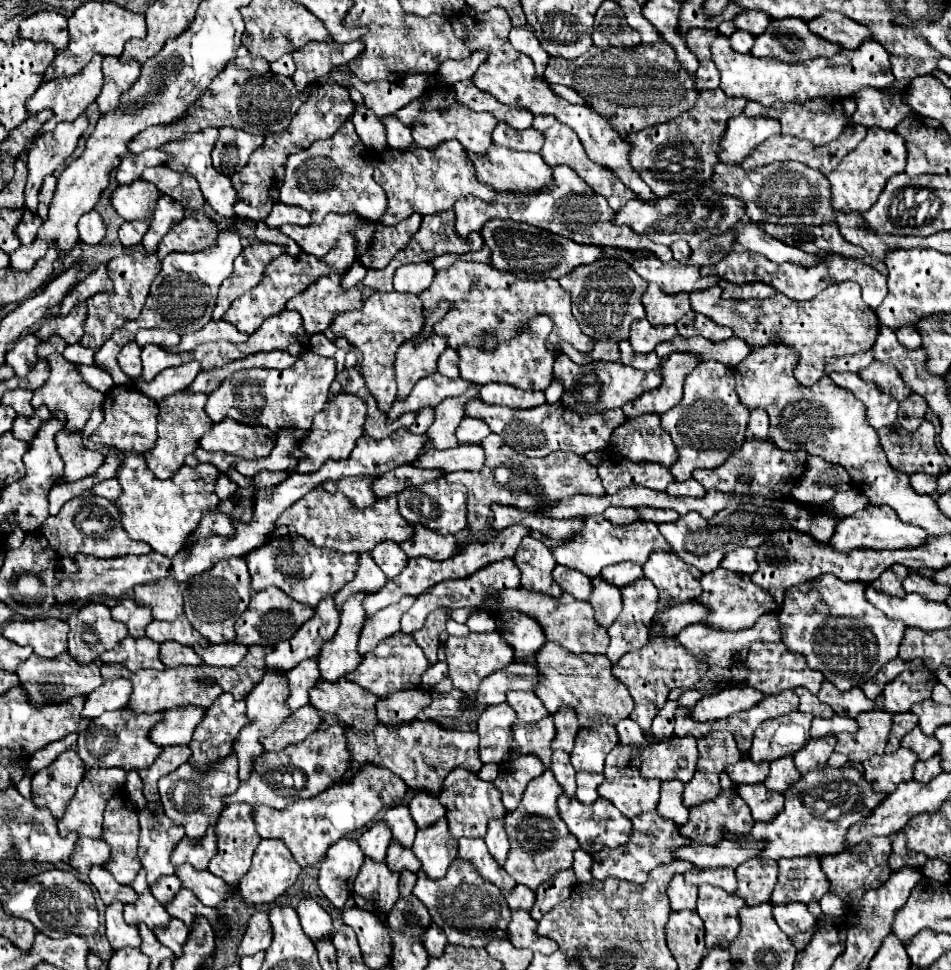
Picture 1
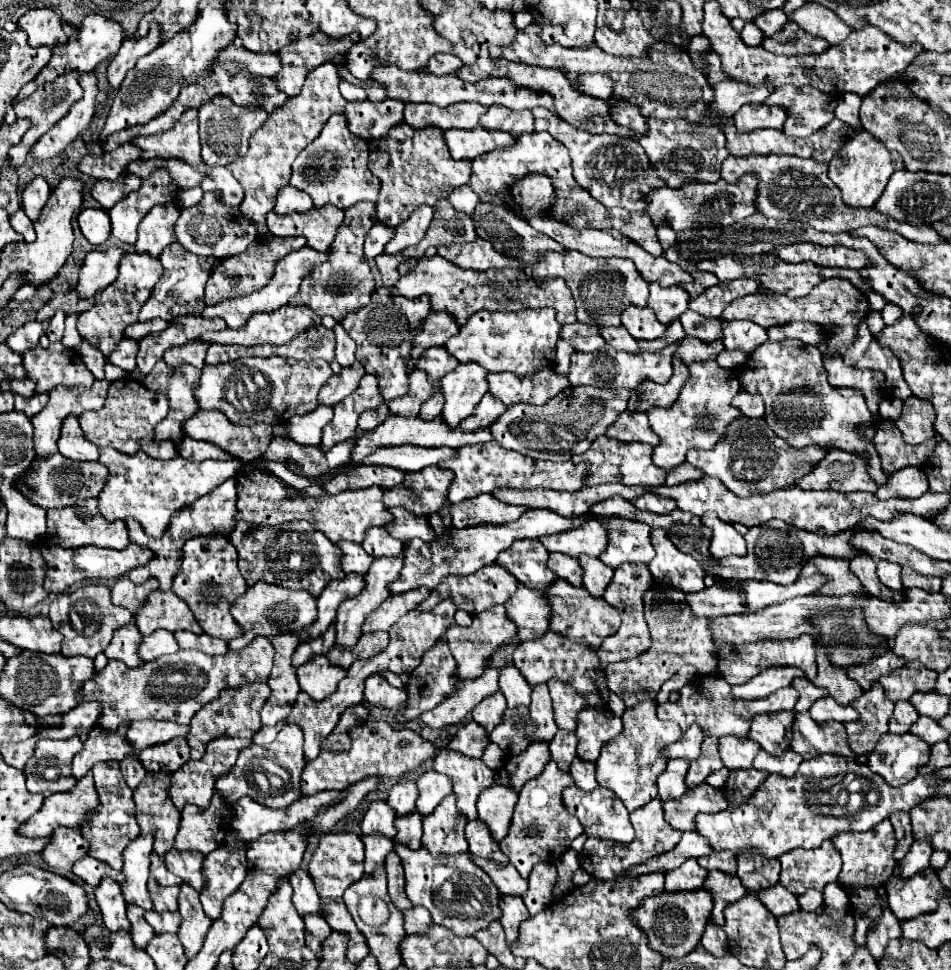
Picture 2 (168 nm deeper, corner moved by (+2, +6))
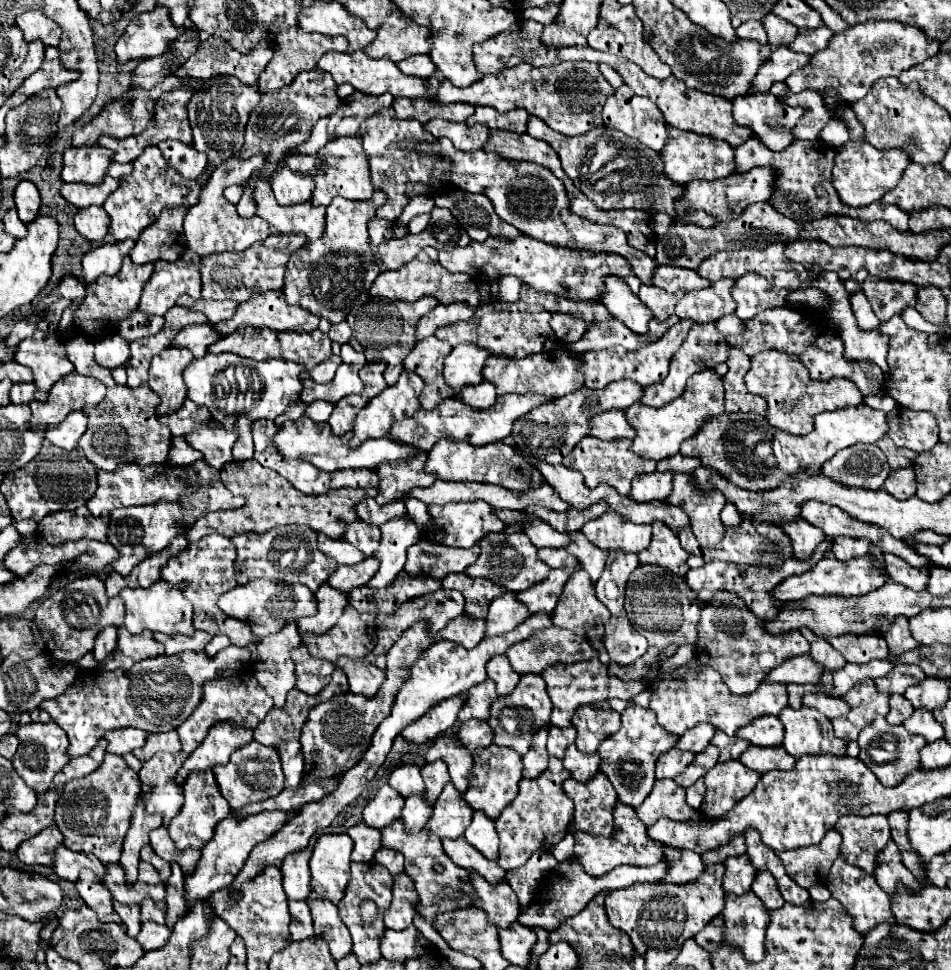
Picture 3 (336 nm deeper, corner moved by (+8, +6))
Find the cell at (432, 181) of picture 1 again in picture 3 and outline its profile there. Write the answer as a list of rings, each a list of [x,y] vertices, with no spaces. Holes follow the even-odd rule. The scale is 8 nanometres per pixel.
[[[392,108],[378,110],[376,114],[372,114],[372,118],[366,118],[360,124],[360,136],[364,140],[364,150],[370,160],[372,186],[376,190],[382,190],[388,196],[386,204],[376,212],[378,218],[396,220],[412,196],[438,194],[436,190],[440,190],[440,186],[442,186],[440,178],[446,174],[448,162],[440,160],[438,156],[428,156],[428,154],[418,154],[418,152],[402,152],[398,148],[398,142],[402,142],[402,140],[414,140],[414,142],[432,142],[434,140],[420,122],[400,120],[400,118],[396,118]]]

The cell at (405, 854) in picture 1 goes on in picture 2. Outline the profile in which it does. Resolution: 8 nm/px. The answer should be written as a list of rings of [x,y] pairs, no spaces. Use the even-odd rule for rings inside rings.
[[[414,812],[410,818],[396,818],[394,822],[396,826],[396,838],[394,844],[404,844],[410,850],[418,850],[420,838],[422,838],[422,816],[418,812]]]

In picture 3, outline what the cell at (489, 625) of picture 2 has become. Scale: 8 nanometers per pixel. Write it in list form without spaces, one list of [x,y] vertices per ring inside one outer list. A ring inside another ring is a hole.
[[[506,592],[490,604],[490,612],[486,616],[486,636],[510,632],[528,616],[530,610],[516,598],[516,594]]]

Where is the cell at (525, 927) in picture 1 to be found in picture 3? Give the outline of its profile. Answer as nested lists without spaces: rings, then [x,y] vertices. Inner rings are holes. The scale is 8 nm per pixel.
[[[468,870],[468,878],[472,884],[472,892],[476,892],[474,904],[488,914],[488,920],[496,928],[504,928],[516,922],[520,914],[520,904],[516,902],[516,894],[512,894],[512,888],[506,882],[490,884],[474,870]]]

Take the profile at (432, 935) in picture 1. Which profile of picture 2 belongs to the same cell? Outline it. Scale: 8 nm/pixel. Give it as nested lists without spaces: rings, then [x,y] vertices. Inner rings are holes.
[[[414,906],[412,910],[404,912],[404,926],[408,934],[426,934],[432,924],[430,914],[422,906]]]

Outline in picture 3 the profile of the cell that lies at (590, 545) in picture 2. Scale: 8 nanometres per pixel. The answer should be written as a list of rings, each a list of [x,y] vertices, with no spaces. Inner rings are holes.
[[[494,510],[496,518],[500,518],[506,526],[520,524],[524,534],[530,538],[530,542],[536,548],[566,548],[568,536],[560,534],[558,530],[552,530],[552,526],[536,516],[524,514],[524,512],[512,512],[512,510]]]

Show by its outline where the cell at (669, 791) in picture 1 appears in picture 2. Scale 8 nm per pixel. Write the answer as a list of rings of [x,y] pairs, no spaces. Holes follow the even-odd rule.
[[[674,760],[668,762],[666,770],[658,776],[658,798],[662,802],[666,800],[678,800],[682,798],[682,794],[686,794],[688,786],[684,784],[684,776],[688,770],[690,762],[682,762],[682,760]]]

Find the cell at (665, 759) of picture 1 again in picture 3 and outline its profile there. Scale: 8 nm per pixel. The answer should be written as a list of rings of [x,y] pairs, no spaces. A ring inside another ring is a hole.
[[[698,724],[698,726],[694,726],[692,730],[688,730],[686,734],[680,736],[676,746],[680,750],[692,750],[692,752],[698,754],[712,742],[714,734],[716,734],[716,728],[712,724]]]

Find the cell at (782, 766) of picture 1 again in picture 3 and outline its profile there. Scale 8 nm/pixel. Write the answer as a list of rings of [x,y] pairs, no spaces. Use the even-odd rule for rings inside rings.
[[[750,746],[742,756],[740,762],[758,774],[766,774],[770,770],[792,770],[796,760],[782,748],[782,746],[772,746],[772,748],[758,748]]]

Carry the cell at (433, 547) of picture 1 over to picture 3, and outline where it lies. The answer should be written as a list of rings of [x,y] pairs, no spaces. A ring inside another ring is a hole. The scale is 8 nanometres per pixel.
[[[368,498],[364,502],[358,502],[354,506],[354,510],[356,510],[356,514],[358,514],[360,520],[364,520],[368,524],[374,524],[374,526],[382,526],[386,520],[406,516],[406,506],[404,506],[402,500],[388,502],[388,504],[380,506],[374,498]]]

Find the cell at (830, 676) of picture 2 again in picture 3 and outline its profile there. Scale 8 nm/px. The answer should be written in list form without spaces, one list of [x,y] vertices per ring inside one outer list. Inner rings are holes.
[[[802,628],[800,632],[810,642],[810,654],[812,654],[812,658],[816,658],[816,662],[820,662],[824,666],[822,686],[828,692],[830,690],[830,684],[832,684],[832,670],[838,670],[840,666],[844,666],[846,660],[842,658],[842,654],[838,650],[834,650],[824,638],[816,636],[812,630]]]

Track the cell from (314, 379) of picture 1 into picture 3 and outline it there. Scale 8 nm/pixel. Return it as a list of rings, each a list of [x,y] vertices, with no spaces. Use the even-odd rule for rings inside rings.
[[[230,352],[224,354],[206,354],[202,358],[194,358],[184,370],[184,382],[188,386],[188,398],[194,404],[206,406],[216,422],[220,422],[226,430],[236,430],[240,434],[240,442],[236,442],[232,454],[234,460],[252,458],[252,422],[260,418],[276,418],[290,404],[298,402],[300,394],[300,372],[304,366],[296,362],[284,360],[268,360],[256,362]]]

